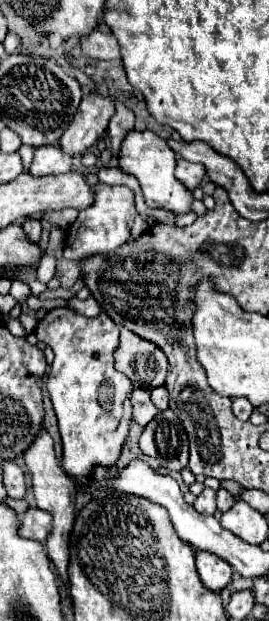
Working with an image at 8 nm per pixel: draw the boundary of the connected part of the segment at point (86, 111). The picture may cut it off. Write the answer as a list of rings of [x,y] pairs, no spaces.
[[[99,91],[83,95],[77,113],[61,137],[63,151],[67,155],[83,155],[105,133],[113,113],[115,103],[111,95],[101,95]]]

